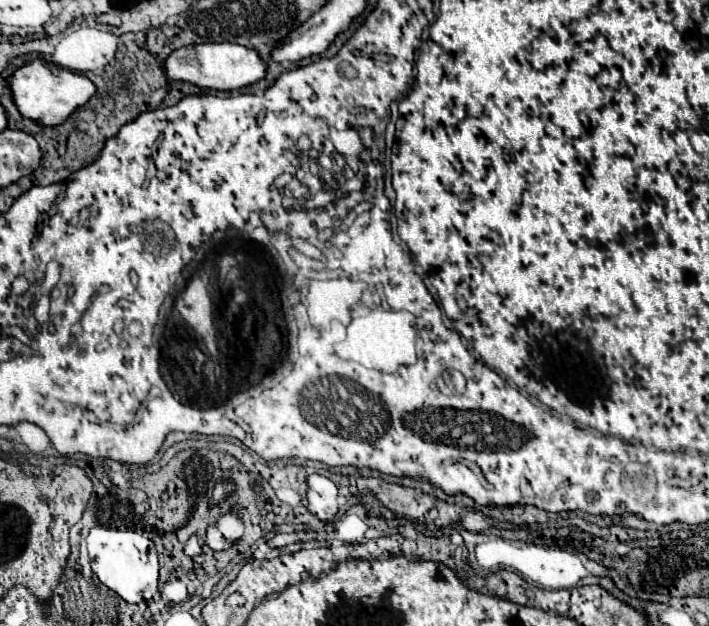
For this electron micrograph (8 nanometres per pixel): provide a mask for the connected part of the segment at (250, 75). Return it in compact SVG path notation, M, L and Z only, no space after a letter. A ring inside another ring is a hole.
M195 44L175 50L167 60L167 78L173 82L191 82L199 88L213 88L213 90L237 90L249 84L259 82L265 78L267 64L265 60L251 48L245 48L241 44Z

